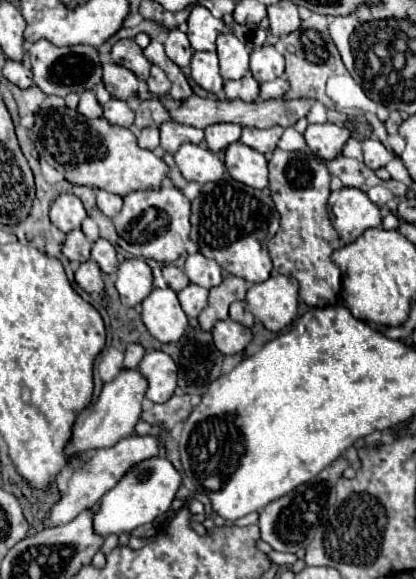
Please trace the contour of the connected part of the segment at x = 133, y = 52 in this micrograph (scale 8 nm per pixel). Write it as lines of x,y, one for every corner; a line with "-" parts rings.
119,40
111,50
111,62
129,68
139,80
149,78
149,60
143,56
143,50
135,44
135,40

